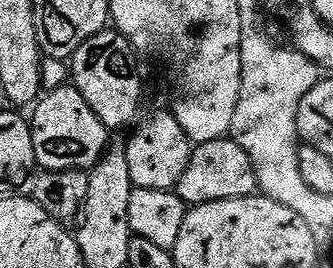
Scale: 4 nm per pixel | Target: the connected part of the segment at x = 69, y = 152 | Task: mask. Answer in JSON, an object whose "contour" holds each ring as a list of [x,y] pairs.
{"contour":[[[65,83],[62,89],[57,88],[50,88],[31,109],[34,151],[38,166],[50,173],[68,169],[88,171],[101,160],[101,156],[109,148],[110,130],[106,129],[99,115],[95,115],[91,107],[87,107],[87,99],[83,99],[83,95],[79,95],[79,91],[72,84]]]}

